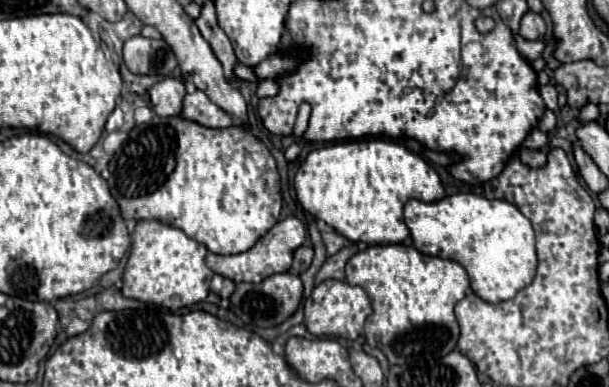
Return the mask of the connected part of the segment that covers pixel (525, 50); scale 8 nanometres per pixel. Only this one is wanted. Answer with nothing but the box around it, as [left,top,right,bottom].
[513,33,545,61]

